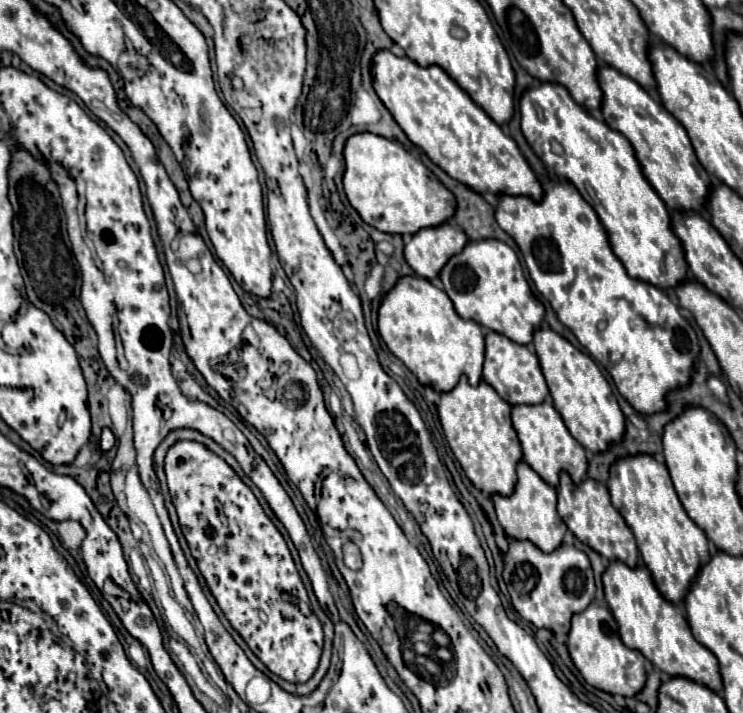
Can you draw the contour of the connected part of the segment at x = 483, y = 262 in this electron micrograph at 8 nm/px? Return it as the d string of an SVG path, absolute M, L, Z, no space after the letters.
M500 240L468 242L460 254L454 254L440 270L440 282L450 296L456 312L480 326L500 332L518 344L530 344L532 332L544 318L544 306L534 298L516 252Z

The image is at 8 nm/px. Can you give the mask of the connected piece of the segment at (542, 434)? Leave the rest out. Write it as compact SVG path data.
M542 402L542 404L518 404L512 406L512 424L518 432L518 440L522 444L522 454L524 462L550 486L558 484L558 474L560 470L568 470L576 482L580 478L586 478L586 468L588 468L588 456L586 450L580 442L576 442L568 428L564 426L560 414L554 410L552 402Z

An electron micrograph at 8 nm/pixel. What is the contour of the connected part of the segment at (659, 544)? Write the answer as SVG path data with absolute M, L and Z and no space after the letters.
M652 454L616 458L610 466L608 490L612 504L636 536L642 562L652 572L656 588L666 600L680 604L688 592L688 582L692 582L696 570L700 570L700 562L708 558L708 538L704 530L688 518L680 504L666 464L658 462Z

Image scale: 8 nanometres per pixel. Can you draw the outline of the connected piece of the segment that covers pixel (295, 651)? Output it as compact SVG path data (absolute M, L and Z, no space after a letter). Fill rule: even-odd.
M194 440L174 442L164 458L164 470L182 534L212 596L216 598L232 628L244 638L250 650L268 666L272 674L292 684L308 682L318 668L324 634L320 620L310 610L306 588L298 576L290 550L278 528L264 514L256 496L240 480L240 476L204 444ZM260 612L266 614L266 622L260 620Z

